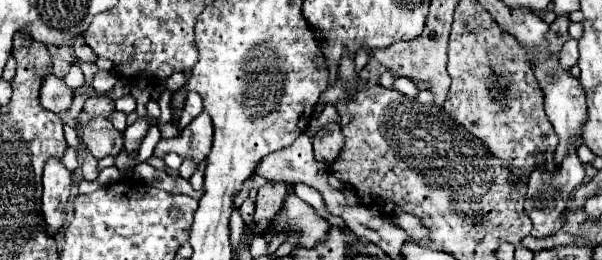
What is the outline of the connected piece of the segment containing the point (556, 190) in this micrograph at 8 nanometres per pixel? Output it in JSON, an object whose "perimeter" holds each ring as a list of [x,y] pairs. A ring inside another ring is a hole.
{"perimeter":[[[570,150],[570,154],[558,166],[556,174],[548,174],[542,168],[536,168],[536,172],[530,174],[524,208],[526,208],[528,216],[532,218],[532,224],[534,224],[532,236],[534,238],[546,238],[546,236],[554,236],[556,232],[560,232],[560,228],[566,222],[566,218],[562,218],[562,214],[566,212],[566,204],[572,198],[572,192],[582,184],[582,180],[584,180],[584,166],[574,150]]]}

